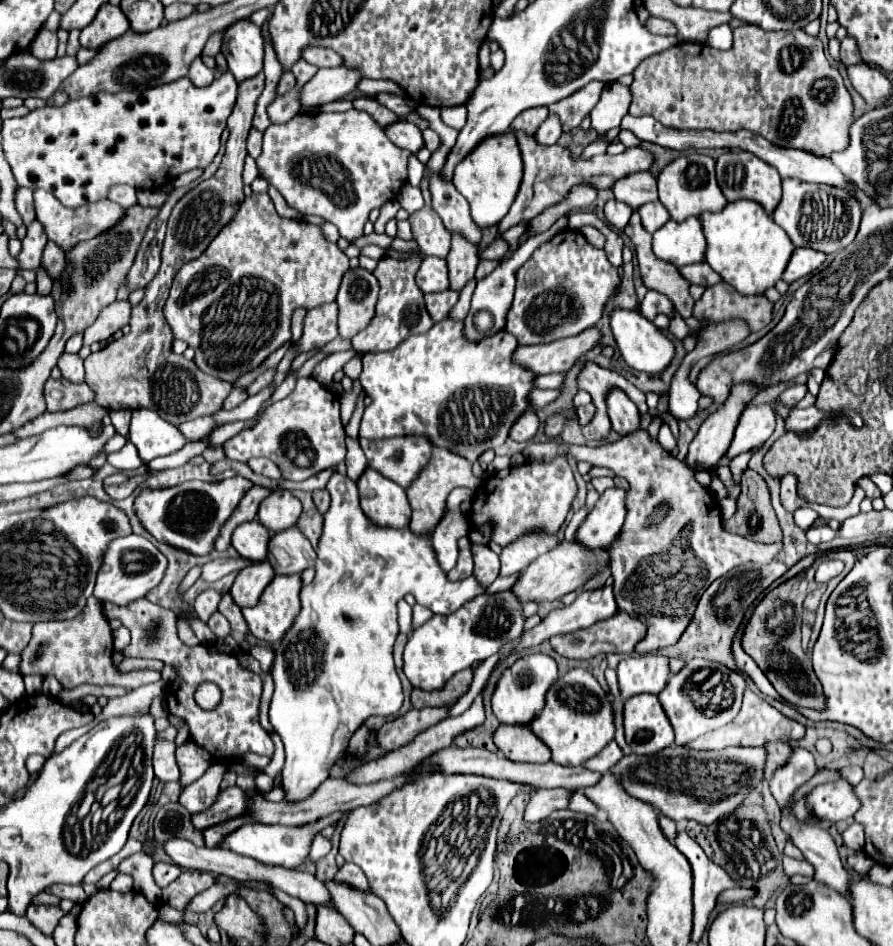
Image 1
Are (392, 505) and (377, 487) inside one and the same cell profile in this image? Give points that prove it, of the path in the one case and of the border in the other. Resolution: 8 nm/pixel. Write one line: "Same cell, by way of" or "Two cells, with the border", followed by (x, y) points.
Same cell, by way of (384, 497)

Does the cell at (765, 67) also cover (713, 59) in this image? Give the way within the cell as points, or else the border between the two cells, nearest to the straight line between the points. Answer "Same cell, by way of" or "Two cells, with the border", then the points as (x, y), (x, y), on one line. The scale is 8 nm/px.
Same cell, by way of (771, 62)

